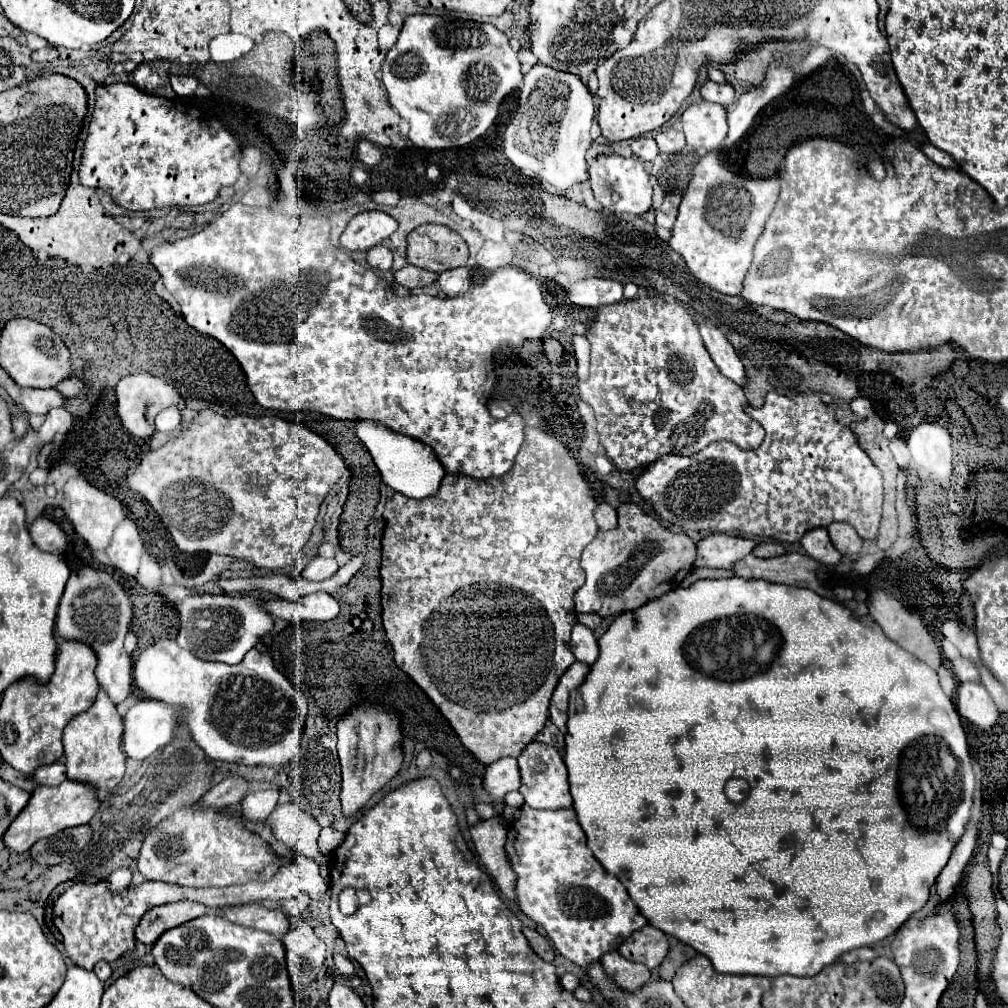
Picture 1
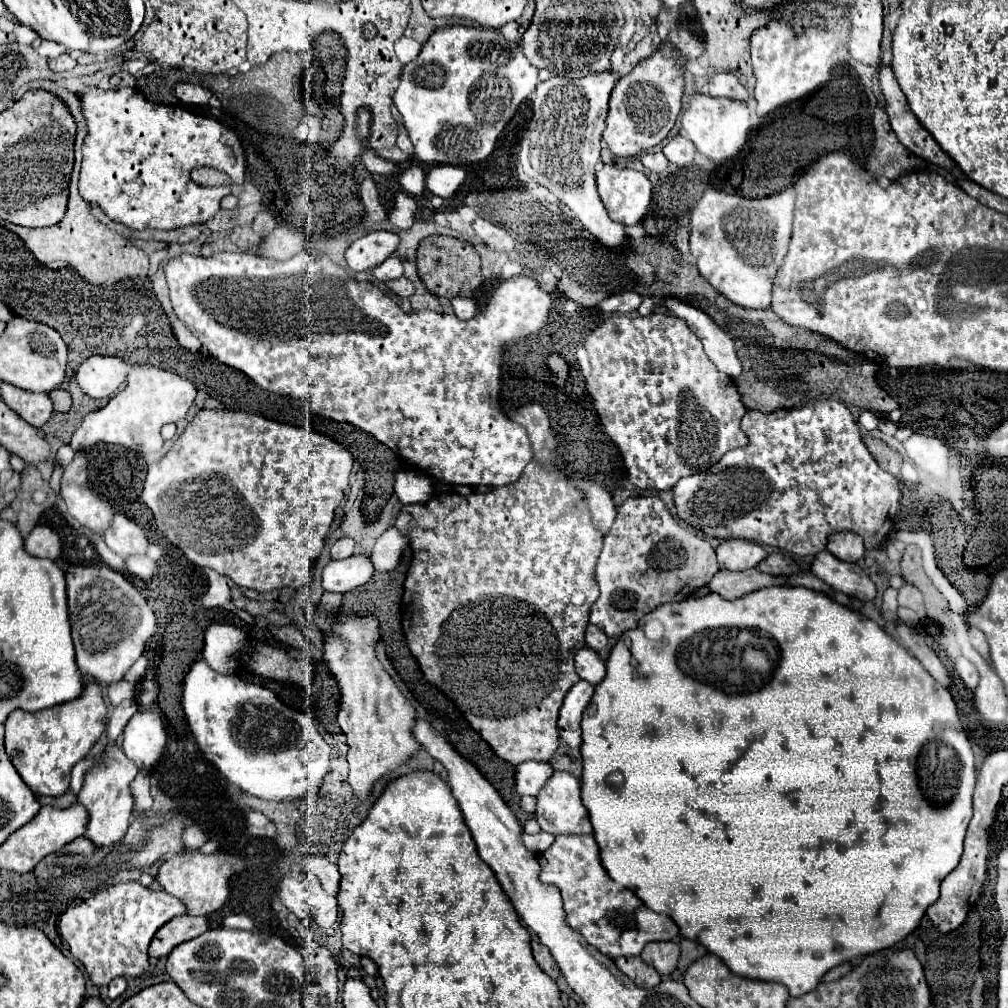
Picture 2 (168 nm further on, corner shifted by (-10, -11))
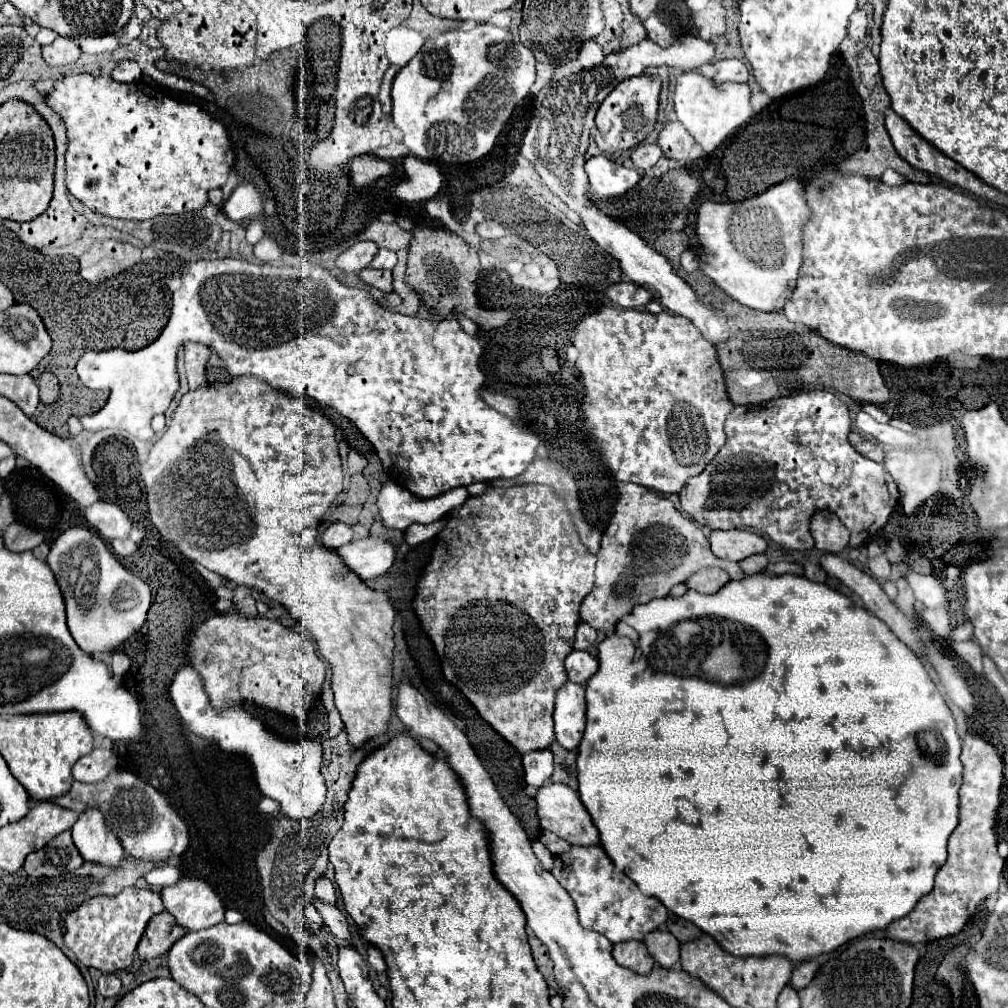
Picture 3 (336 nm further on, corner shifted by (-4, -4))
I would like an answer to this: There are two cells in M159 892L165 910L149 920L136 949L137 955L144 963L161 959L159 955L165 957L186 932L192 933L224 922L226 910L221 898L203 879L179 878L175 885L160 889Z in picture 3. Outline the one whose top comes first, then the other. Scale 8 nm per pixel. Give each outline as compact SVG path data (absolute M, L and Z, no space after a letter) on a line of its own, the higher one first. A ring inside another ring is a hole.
M179 878L175 885L159 892L164 911L175 917L177 925L188 933L224 922L226 910L221 898L203 879Z
M162 911L149 920L145 932L137 945L137 955L148 963L154 959L165 957L171 947L186 934L186 929L177 925L175 917L167 911Z

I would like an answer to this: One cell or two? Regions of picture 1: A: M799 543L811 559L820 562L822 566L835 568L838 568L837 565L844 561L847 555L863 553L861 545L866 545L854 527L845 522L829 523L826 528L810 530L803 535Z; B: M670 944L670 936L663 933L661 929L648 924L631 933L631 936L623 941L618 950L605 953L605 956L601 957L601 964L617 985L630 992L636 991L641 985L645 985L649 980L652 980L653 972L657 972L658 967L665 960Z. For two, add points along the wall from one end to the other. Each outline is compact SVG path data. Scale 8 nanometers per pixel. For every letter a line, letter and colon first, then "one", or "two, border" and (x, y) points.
A: two, border (826, 527), (828, 539), (844, 557)
B: two, border (618, 949), (625, 957), (641, 962), (653, 971)

